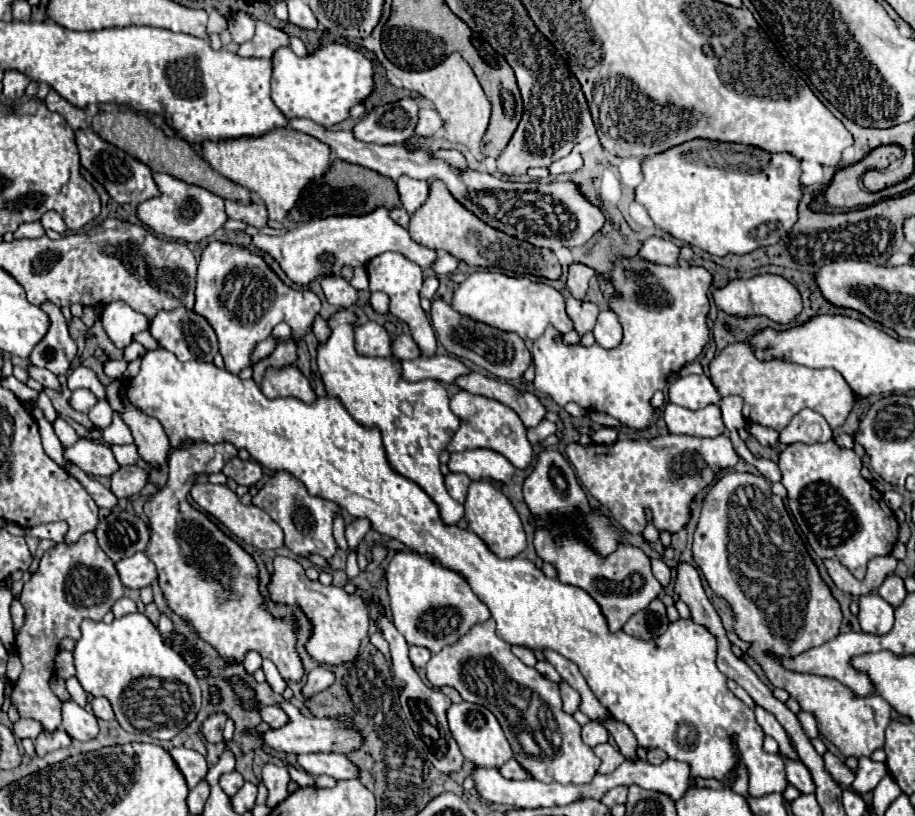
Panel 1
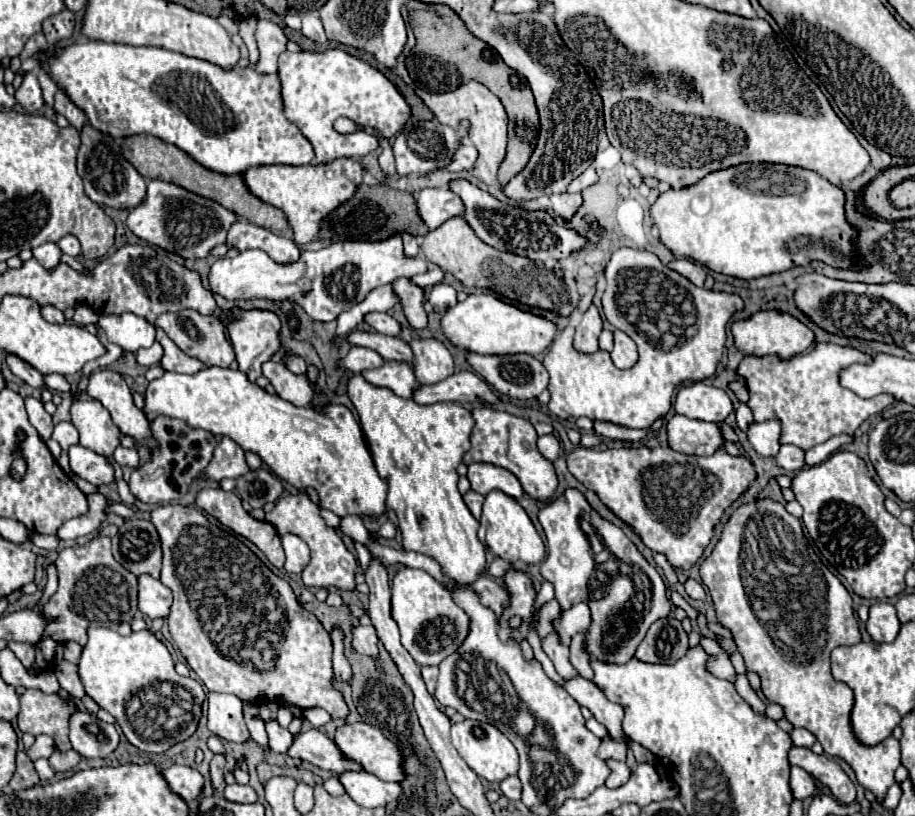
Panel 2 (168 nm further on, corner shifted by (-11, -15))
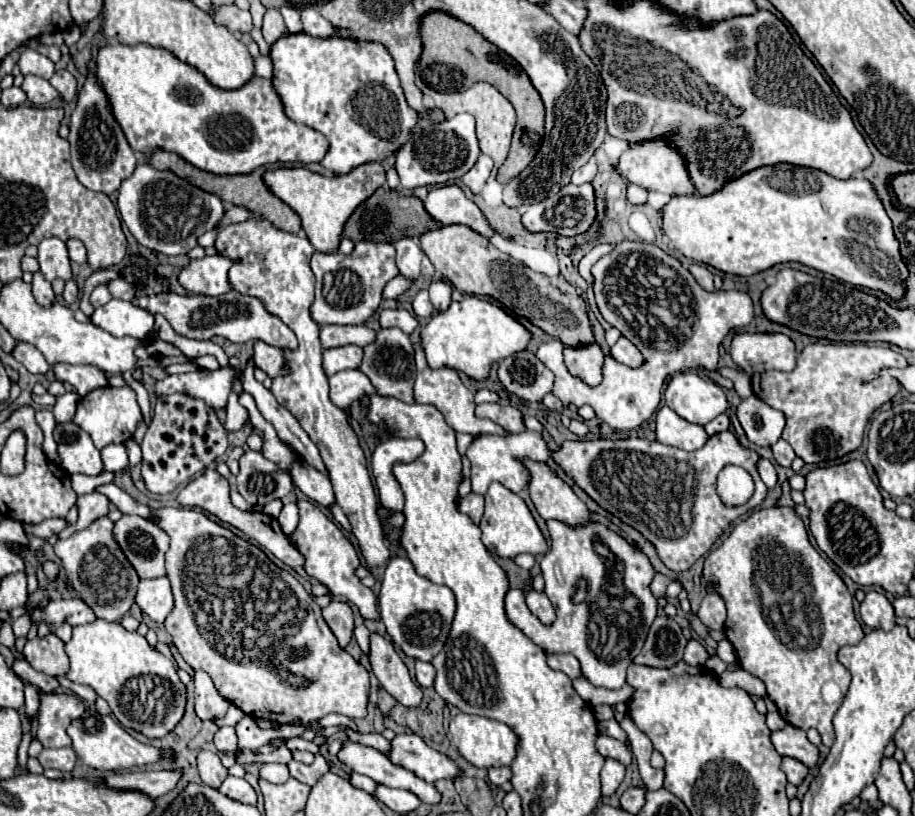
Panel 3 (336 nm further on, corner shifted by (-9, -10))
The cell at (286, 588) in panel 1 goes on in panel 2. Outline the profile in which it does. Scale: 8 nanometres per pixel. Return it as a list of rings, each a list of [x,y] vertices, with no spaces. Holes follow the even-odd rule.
[[[357,625],[353,627],[353,641],[351,641],[351,647],[361,653],[361,655],[377,655],[377,635],[375,635],[375,629],[371,625],[363,627],[363,625]]]

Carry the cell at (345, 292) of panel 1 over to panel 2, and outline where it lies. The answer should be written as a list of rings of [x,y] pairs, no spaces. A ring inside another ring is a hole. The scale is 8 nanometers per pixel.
[[[367,313],[365,315],[365,319],[363,319],[367,325],[371,325],[375,331],[379,331],[379,333],[383,333],[383,335],[399,335],[399,323],[393,319],[393,317],[389,317],[387,313]]]

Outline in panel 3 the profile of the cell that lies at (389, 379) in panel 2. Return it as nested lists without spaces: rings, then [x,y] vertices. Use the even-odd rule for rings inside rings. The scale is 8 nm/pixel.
[[[345,370],[329,376],[329,398],[341,410],[349,410],[353,400],[373,392],[373,384],[359,370]]]

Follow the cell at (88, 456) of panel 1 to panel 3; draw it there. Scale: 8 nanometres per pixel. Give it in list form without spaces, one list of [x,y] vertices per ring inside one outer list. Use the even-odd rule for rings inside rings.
[[[75,422],[57,424],[53,430],[53,438],[57,442],[57,454],[61,458],[61,466],[67,474],[89,474],[97,476],[103,470],[101,454],[93,446],[91,436],[81,430]]]

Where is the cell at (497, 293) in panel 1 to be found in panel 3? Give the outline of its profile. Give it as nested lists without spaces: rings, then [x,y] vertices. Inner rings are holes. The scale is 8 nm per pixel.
[[[465,296],[461,302],[453,302],[447,312],[437,312],[421,330],[421,348],[425,350],[431,368],[453,368],[477,382],[489,378],[491,364],[525,350],[529,340],[531,334],[515,318],[493,302],[477,296]]]

